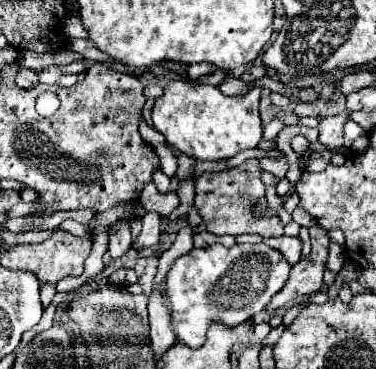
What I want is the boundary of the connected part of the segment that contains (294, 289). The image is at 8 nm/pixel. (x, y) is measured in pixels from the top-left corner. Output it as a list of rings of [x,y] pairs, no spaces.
[[[313,225],[311,229],[311,255],[301,259],[291,269],[291,277],[285,287],[271,299],[267,311],[275,311],[295,299],[297,295],[311,295],[323,287],[323,273],[327,269],[327,231]]]

